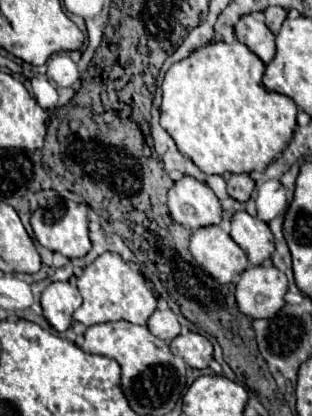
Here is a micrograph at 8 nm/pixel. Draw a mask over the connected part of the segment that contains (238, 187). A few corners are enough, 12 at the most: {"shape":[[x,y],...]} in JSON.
{"shape":[[246,173],[228,177],[228,195],[246,203],[254,181]]}

